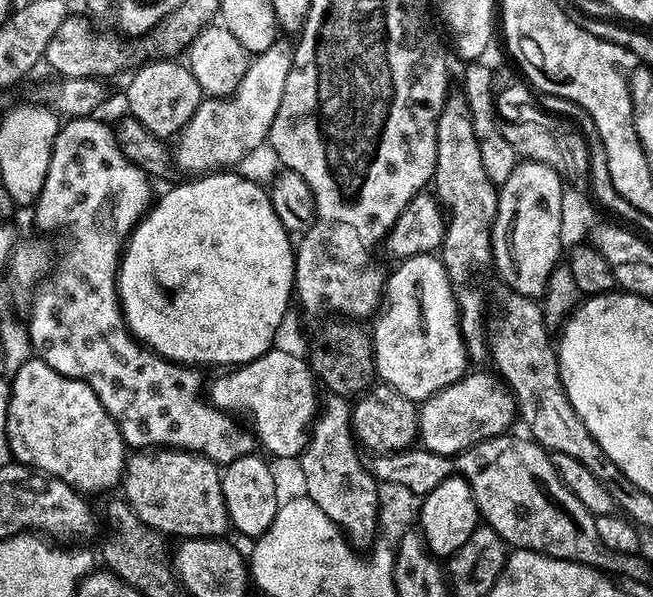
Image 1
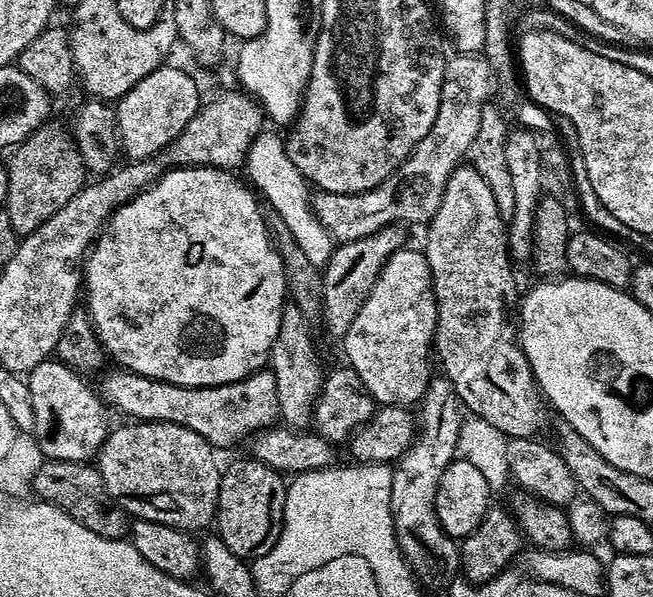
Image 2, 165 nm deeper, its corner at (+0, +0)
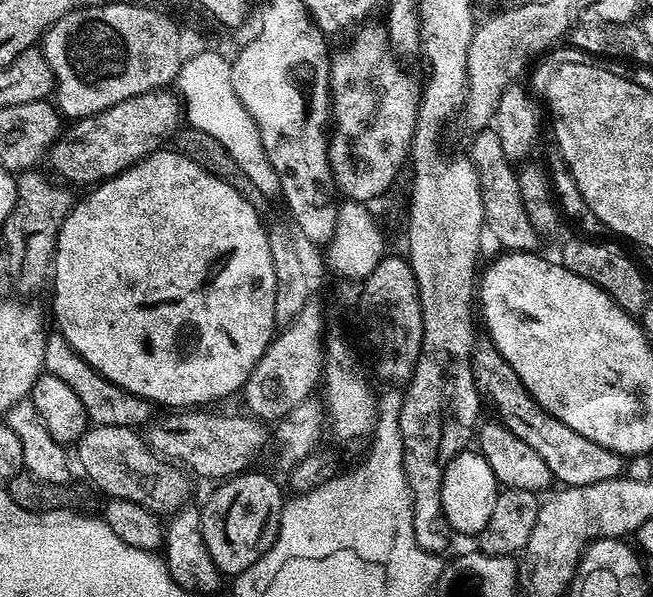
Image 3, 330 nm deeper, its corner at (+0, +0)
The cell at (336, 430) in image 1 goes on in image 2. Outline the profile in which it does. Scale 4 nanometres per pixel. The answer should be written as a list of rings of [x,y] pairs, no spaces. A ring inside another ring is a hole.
[[[291,302],[285,303],[284,313],[278,326],[278,334],[272,343],[270,370],[276,379],[278,410],[283,427],[304,430],[312,424],[312,411],[316,408],[316,399],[320,397],[320,387],[324,385],[325,369],[320,369],[316,361],[316,352],[312,349],[310,322]]]

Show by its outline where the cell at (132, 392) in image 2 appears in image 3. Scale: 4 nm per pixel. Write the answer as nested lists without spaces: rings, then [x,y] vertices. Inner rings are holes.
[[[49,335],[44,355],[44,372],[49,376],[59,378],[61,382],[66,382],[66,386],[70,386],[70,390],[74,390],[74,395],[78,398],[78,402],[82,402],[89,421],[93,425],[139,429],[140,424],[147,425],[153,419],[154,405],[151,400],[143,400],[141,396],[130,394],[126,390],[122,390],[122,386],[118,386],[102,374],[98,374],[98,370],[94,370],[94,366],[86,363],[76,353],[74,346],[70,346],[70,342],[66,342],[64,336]]]

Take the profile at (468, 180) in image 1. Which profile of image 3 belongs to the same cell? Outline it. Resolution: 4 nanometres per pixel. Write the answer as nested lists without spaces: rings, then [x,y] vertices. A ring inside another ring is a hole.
[[[490,342],[477,343],[472,349],[472,373],[476,379],[476,389],[479,390],[483,403],[488,404],[497,412],[499,423],[506,425],[526,446],[534,446],[534,450],[550,466],[553,477],[561,485],[590,486],[594,482],[615,480],[626,464],[625,457],[609,448],[590,442],[582,434],[570,430],[566,422],[554,418],[537,400],[522,386],[518,374],[502,358],[502,354]],[[561,480],[561,481],[560,481]]]

